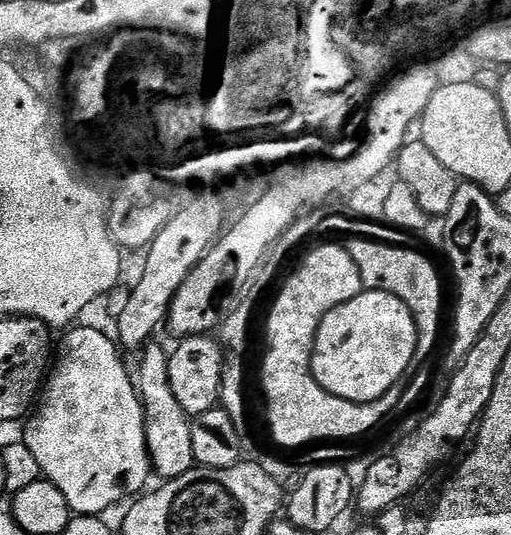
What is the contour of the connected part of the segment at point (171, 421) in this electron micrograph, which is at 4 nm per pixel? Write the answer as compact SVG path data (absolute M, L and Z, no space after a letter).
M156 341L149 342L141 352L142 359L136 369L136 388L145 411L145 441L148 443L151 466L159 478L170 480L195 468L192 451L190 418L180 407L168 383L169 354Z

